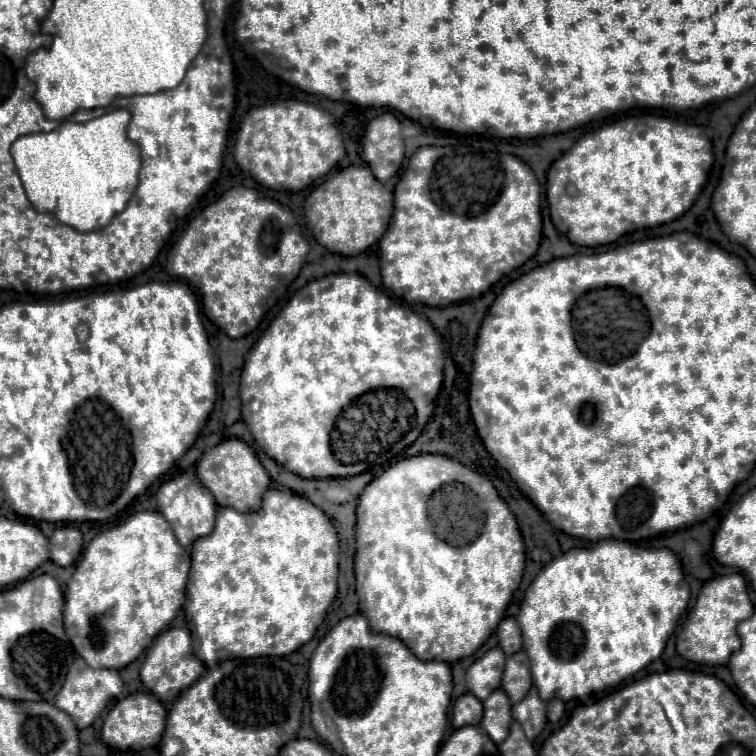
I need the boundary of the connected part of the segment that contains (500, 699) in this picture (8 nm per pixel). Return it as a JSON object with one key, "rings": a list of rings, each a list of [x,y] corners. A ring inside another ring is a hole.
{"rings":[[[499,688],[495,690],[485,702],[485,714],[483,714],[483,722],[481,728],[489,734],[489,738],[495,744],[501,744],[507,734],[509,734],[509,724],[511,724],[511,700],[507,698],[507,694]]]}

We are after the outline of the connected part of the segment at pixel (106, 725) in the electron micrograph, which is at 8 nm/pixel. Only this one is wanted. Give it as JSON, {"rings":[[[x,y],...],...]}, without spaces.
{"rings":[[[135,692],[129,694],[127,698],[119,700],[107,714],[105,722],[103,722],[103,730],[101,730],[101,738],[107,746],[117,748],[117,750],[145,750],[145,748],[153,748],[159,744],[161,736],[163,736],[163,728],[165,728],[165,708],[159,702],[159,698],[155,694],[147,694],[147,692]]]}

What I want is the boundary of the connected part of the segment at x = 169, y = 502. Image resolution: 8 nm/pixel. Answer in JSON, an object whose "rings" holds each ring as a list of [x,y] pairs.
{"rings":[[[183,472],[183,474],[163,482],[157,490],[157,506],[159,506],[159,512],[171,524],[179,544],[185,548],[189,548],[193,544],[193,540],[213,532],[217,504],[215,504],[211,492],[199,482],[199,478],[195,476],[194,472]]]}

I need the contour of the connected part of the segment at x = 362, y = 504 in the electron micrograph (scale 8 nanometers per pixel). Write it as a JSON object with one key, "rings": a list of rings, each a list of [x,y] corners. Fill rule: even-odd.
{"rings":[[[419,454],[413,458],[405,458],[397,462],[395,466],[391,466],[389,470],[385,470],[381,476],[377,476],[359,496],[355,540],[357,540],[357,554],[355,554],[357,596],[359,596],[361,612],[369,620],[371,630],[399,638],[419,660],[425,660],[425,662],[443,660],[453,664],[461,658],[475,654],[475,650],[479,650],[485,644],[485,640],[493,634],[499,620],[503,618],[512,600],[513,592],[521,584],[521,576],[525,568],[525,546],[523,546],[517,520],[513,512],[509,510],[509,506],[499,498],[495,486],[487,478],[465,468],[461,462],[455,462],[453,458],[447,458],[441,454]]]}

